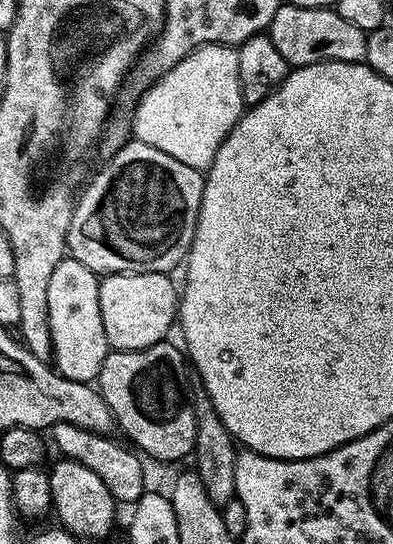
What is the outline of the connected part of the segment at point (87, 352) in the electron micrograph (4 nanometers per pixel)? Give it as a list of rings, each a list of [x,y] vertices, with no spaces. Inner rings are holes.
[[[65,257],[50,276],[51,362],[64,379],[79,383],[99,380],[102,361],[110,350],[106,329],[102,325],[102,309],[98,305],[99,292],[100,279],[96,272],[71,257]]]

